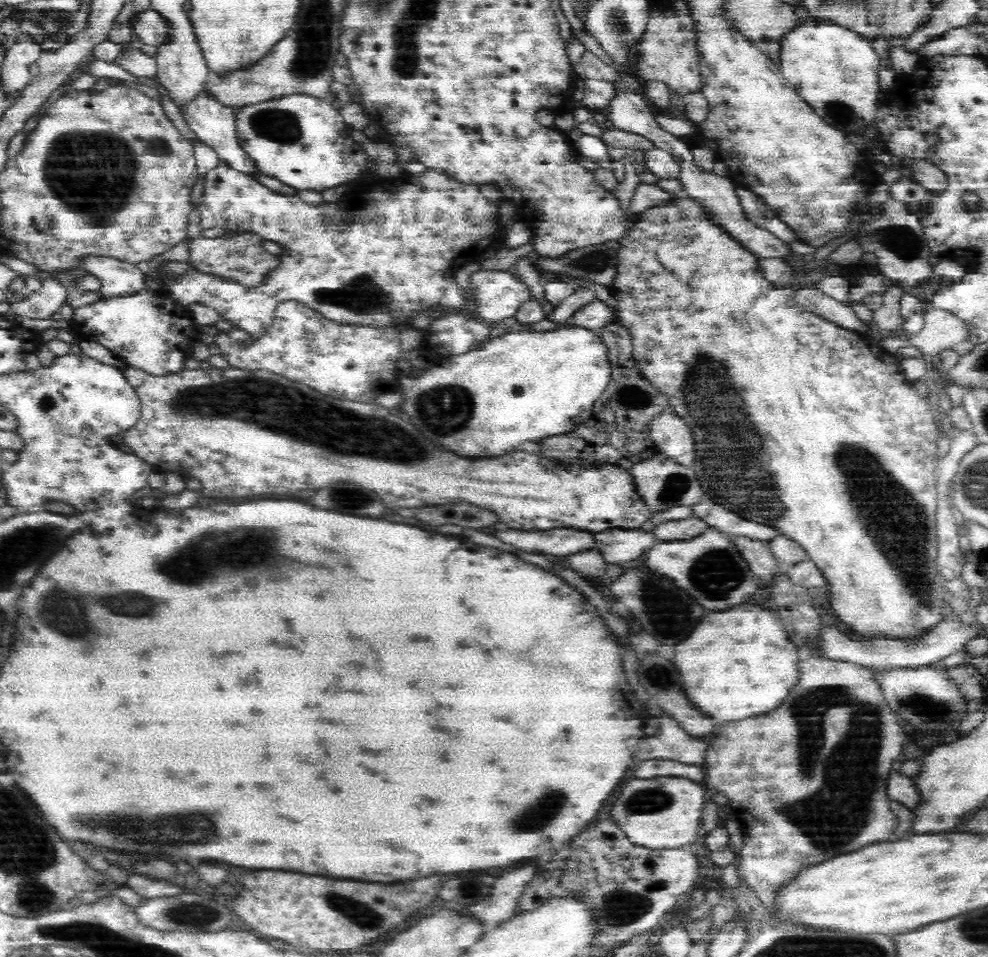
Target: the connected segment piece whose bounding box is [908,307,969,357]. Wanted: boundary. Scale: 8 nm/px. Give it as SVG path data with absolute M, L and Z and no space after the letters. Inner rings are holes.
M933 307L924 313L924 328L908 339L908 344L918 347L923 354L937 357L957 342L969 340L969 326L949 310Z

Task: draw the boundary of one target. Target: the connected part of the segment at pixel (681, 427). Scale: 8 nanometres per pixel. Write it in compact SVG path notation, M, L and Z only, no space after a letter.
M662 413L649 423L649 438L654 444L656 453L666 456L676 464L692 467L696 460L696 449L693 444L692 431L676 413Z

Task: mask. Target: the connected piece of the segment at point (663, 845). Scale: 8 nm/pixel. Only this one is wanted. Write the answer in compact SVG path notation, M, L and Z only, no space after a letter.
M685 777L636 778L620 790L610 814L634 845L654 850L685 848L701 834L701 813L706 800L704 787Z

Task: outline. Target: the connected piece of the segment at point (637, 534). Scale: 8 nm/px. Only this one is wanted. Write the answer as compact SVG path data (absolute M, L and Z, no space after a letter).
M610 529L594 533L594 549L606 564L618 564L637 559L657 541L654 533L643 529Z

